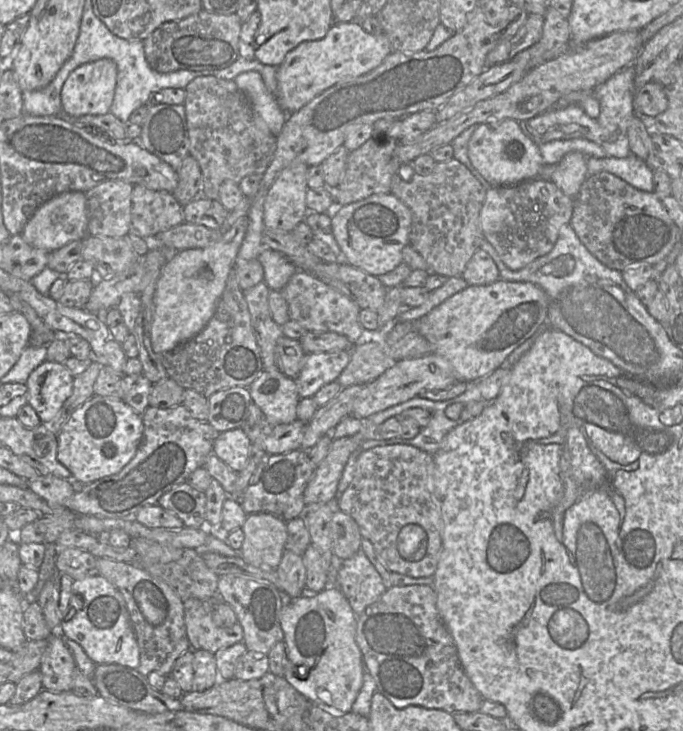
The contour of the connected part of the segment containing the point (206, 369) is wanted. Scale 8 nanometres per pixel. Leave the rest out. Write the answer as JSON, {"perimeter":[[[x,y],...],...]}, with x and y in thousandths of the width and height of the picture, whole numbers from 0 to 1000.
{"perimeter":[[[340,368],[315,428],[299,450],[252,479],[239,482],[236,494],[243,505],[246,517],[259,523],[269,534],[283,532],[303,544],[322,534],[341,529],[363,531],[381,514],[387,508],[381,477],[369,449],[367,431],[357,398],[348,390],[344,368]]]}

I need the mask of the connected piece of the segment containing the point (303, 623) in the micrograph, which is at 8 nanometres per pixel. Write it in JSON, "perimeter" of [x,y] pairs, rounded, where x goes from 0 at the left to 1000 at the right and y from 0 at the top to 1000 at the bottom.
{"perimeter":[[[477,804],[461,814],[445,810],[438,818],[426,818],[411,841],[414,877],[419,885],[419,914],[416,927],[439,949],[460,964],[499,978],[515,973],[515,966],[531,937],[534,922],[530,893],[521,878],[524,843],[511,822],[493,804]]]}

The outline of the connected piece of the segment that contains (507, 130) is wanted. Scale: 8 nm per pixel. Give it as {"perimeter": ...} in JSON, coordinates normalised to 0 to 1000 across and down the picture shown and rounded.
{"perimeter":[[[753,163],[698,171],[685,196],[685,215],[713,249],[732,254],[785,245],[796,227],[789,198],[766,182],[760,166]]]}

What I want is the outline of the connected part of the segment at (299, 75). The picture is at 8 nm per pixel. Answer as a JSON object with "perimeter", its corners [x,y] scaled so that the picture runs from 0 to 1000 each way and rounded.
{"perimeter":[[[518,27],[490,30],[473,52],[442,57],[420,73],[414,85],[406,92],[404,133],[414,152],[420,156],[433,153],[485,118],[549,94],[572,71],[575,68],[565,47],[540,45]]]}

